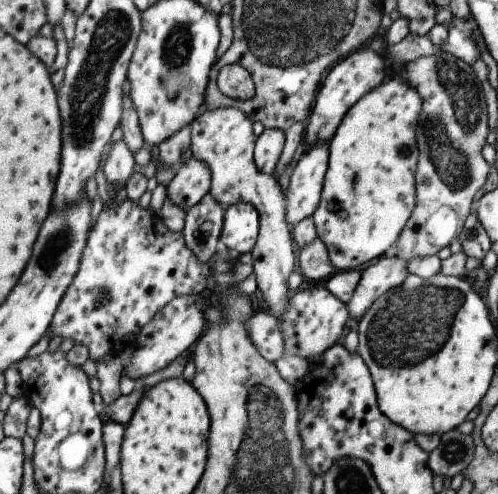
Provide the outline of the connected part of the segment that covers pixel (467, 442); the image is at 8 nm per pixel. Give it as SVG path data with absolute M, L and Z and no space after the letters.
M458 429L441 435L438 446L429 453L428 466L435 476L453 478L462 474L475 459L475 444L472 435L465 435Z

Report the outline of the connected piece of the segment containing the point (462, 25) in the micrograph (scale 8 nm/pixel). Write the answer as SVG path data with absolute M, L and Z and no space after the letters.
M453 15L448 24L444 24L448 30L448 38L439 45L442 51L456 55L466 64L473 65L480 59L480 48L476 40L482 37L479 24L469 15L468 18L460 18Z

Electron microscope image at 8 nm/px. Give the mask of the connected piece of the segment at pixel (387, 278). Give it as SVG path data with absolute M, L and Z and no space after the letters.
M382 255L363 266L358 286L347 304L352 325L355 326L385 292L398 288L405 281L410 275L408 263L408 260L401 259L398 255Z

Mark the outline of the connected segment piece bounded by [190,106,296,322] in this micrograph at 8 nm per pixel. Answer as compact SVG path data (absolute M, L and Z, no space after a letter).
M234 107L215 111L202 110L191 122L191 148L197 159L202 159L211 170L210 194L222 205L246 202L254 205L260 215L260 228L254 248L253 272L257 288L262 291L270 312L281 321L289 307L288 283L296 264L294 239L288 228L285 213L285 191L280 188L276 176L265 175L258 170L253 152L257 136L252 131L253 122L241 110Z

